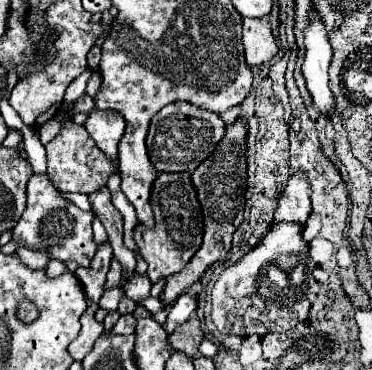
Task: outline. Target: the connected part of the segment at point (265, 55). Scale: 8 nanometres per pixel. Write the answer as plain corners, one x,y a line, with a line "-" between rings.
244,19
242,21
242,43
246,53
246,63
262,65
270,61
278,53
278,45
274,41
268,19

